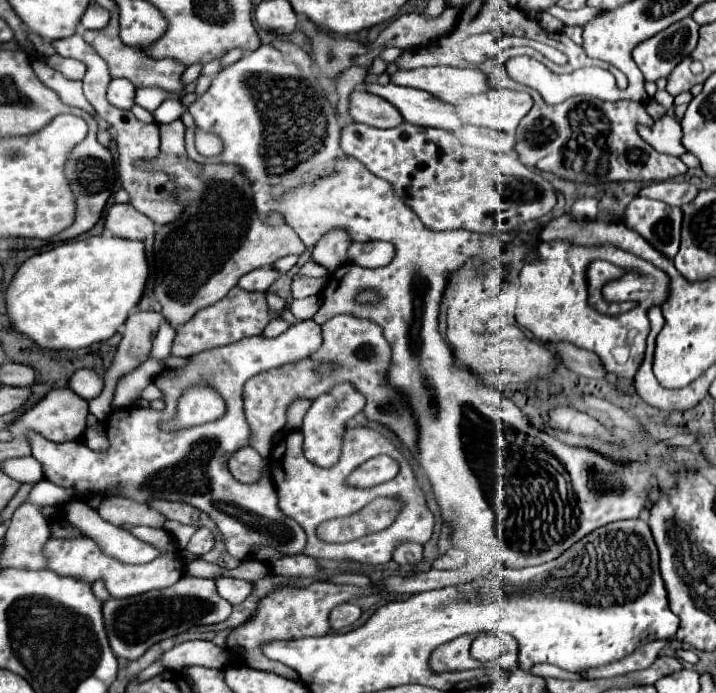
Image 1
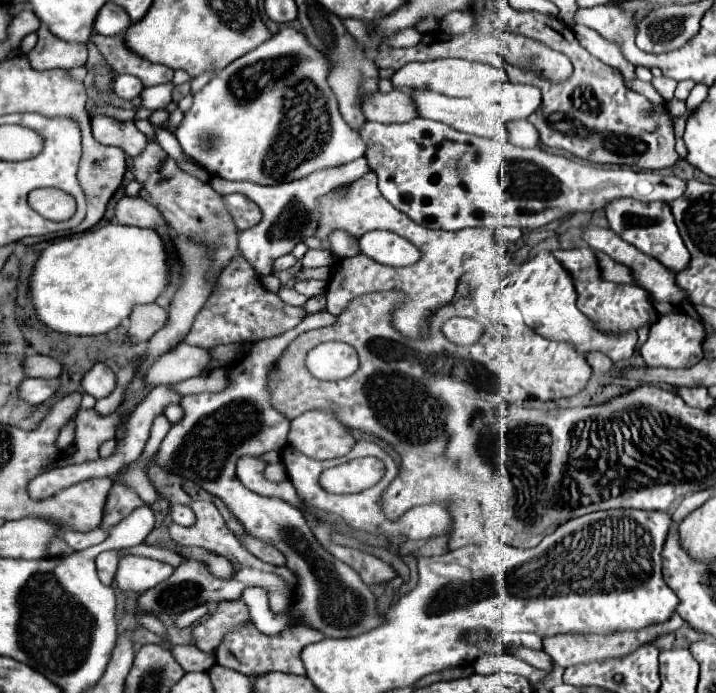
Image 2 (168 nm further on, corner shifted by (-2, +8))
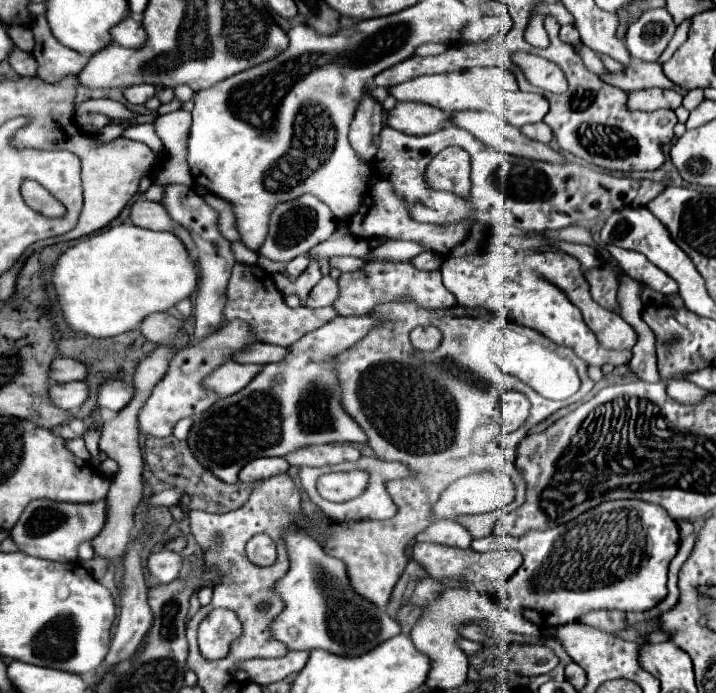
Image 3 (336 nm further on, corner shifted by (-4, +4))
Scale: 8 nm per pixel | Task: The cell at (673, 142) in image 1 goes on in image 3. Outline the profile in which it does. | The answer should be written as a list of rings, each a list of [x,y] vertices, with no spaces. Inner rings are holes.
[[[581,44],[581,46],[577,46],[575,50],[577,50],[577,54],[583,58],[585,66],[587,66],[591,72],[595,72],[595,74],[603,74],[603,72],[607,72],[605,66],[603,66],[603,62],[599,60],[599,56],[597,56],[591,48],[585,48],[585,46]]]

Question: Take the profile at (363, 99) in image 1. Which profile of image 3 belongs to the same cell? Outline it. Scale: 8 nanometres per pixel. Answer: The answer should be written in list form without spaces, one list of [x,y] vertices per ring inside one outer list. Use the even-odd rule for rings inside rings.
[[[399,102],[395,110],[389,112],[387,124],[405,134],[425,136],[437,132],[449,124],[449,114],[441,108],[419,102]]]

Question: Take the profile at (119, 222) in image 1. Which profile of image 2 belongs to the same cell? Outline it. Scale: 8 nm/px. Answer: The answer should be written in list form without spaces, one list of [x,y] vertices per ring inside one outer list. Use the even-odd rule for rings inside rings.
[[[123,196],[115,206],[115,220],[119,224],[127,224],[127,226],[157,230],[161,234],[161,238],[169,236],[167,222],[159,214],[159,210],[153,208],[151,204],[147,204],[145,200],[141,200],[139,196],[133,196],[133,198]]]

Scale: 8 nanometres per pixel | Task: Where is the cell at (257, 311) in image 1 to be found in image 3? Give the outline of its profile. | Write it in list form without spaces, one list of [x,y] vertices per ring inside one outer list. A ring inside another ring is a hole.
[[[247,264],[233,266],[229,288],[227,288],[225,320],[227,322],[233,318],[245,320],[247,324],[251,324],[251,330],[257,334],[261,342],[277,344],[277,346],[291,346],[297,338],[321,328],[323,324],[327,324],[329,320],[337,316],[339,314],[333,308],[307,308],[307,306],[289,308],[283,300],[283,294],[277,290],[271,274],[267,274],[263,268],[259,270],[259,266],[247,266]]]

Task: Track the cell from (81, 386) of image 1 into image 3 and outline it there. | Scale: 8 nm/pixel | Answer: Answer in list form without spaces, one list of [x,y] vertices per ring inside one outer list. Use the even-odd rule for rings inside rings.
[[[107,380],[99,390],[99,406],[119,412],[131,402],[133,392],[133,386],[125,384],[123,380]]]

